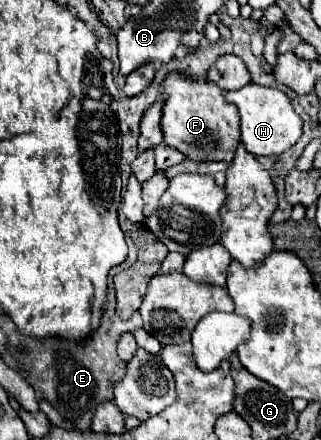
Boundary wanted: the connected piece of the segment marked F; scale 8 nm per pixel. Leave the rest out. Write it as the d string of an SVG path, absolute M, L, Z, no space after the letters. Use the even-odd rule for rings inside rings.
M169 73L161 83L163 91L163 117L161 133L163 143L181 151L195 163L201 161L225 161L231 163L240 142L240 116L237 108L228 103L225 93L213 81L193 79L181 73Z

